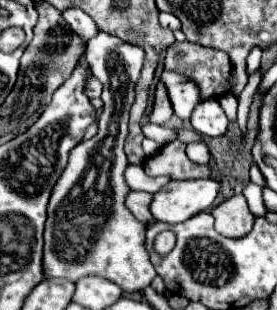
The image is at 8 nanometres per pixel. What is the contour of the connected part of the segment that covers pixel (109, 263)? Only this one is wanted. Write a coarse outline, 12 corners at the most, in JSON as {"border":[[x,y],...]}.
{"border":[[98,32],[98,134],[52,188],[46,278],[136,292],[156,272],[124,206],[144,50]]}

